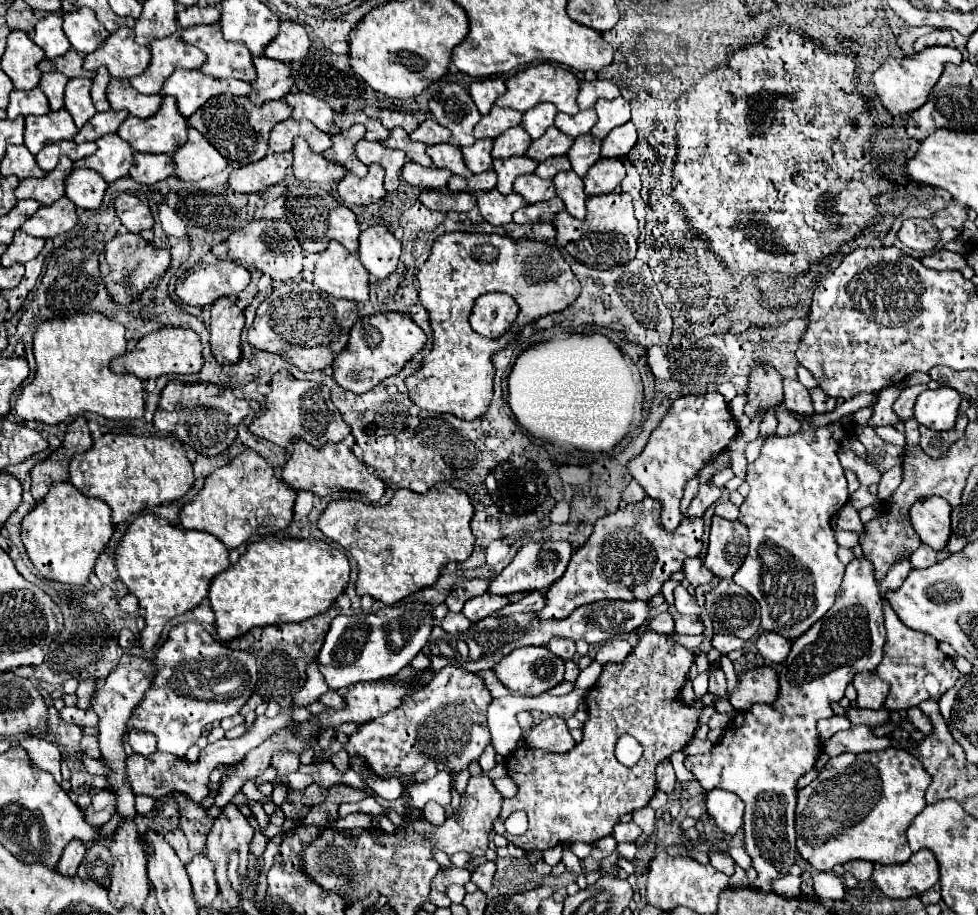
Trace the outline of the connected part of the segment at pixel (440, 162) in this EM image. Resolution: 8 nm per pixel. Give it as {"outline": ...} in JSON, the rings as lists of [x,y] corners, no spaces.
{"outline":[[[438,143],[438,145],[428,145],[426,153],[430,155],[430,159],[434,161],[436,167],[450,169],[454,175],[460,175],[466,179],[472,177],[470,169],[464,165],[464,159],[462,159],[462,153],[458,147],[448,145],[448,143]]]}

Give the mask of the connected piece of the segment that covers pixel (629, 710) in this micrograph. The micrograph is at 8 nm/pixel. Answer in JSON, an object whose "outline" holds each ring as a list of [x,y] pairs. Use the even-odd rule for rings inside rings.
{"outline":[[[644,627],[644,633],[640,635],[636,647],[628,653],[628,657],[622,663],[606,663],[594,687],[588,689],[584,697],[586,713],[588,713],[588,719],[582,727],[584,739],[576,743],[572,751],[546,753],[542,749],[522,747],[510,753],[510,757],[506,757],[508,777],[516,783],[518,793],[512,799],[504,799],[502,813],[494,821],[494,831],[498,835],[504,835],[510,843],[514,843],[524,851],[534,851],[534,849],[546,851],[560,843],[576,843],[576,841],[590,843],[594,839],[602,839],[612,833],[612,827],[618,823],[618,817],[622,813],[632,813],[636,809],[646,807],[656,793],[654,769],[672,753],[682,751],[694,737],[694,731],[698,729],[698,717],[704,709],[702,697],[696,695],[694,701],[690,703],[682,701],[682,689],[688,681],[688,673],[692,665],[694,665],[694,653],[690,649],[682,647],[672,635],[660,635]],[[626,733],[636,737],[644,747],[644,753],[634,767],[624,767],[622,763],[614,761],[614,741]],[[518,809],[526,811],[528,815],[528,831],[520,837],[510,835],[504,829],[504,819]]]}

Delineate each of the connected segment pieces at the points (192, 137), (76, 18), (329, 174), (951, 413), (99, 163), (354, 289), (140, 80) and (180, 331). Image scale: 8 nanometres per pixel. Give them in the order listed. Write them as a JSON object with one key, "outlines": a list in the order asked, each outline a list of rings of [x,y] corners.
{"outlines":[[[[188,127],[188,141],[174,151],[174,175],[182,181],[200,181],[220,173],[228,161],[194,129]]],[[[88,7],[64,13],[64,33],[78,53],[92,53],[108,37],[106,27]]],[[[302,137],[294,139],[294,163],[292,171],[298,181],[310,181],[310,183],[330,183],[330,181],[340,181],[346,175],[346,167],[338,163],[326,161],[322,155],[310,151],[308,143]]],[[[944,385],[934,391],[924,391],[914,405],[914,417],[920,425],[926,425],[936,431],[946,431],[954,427],[958,417],[958,407],[962,403],[962,395]]],[[[116,133],[106,135],[98,139],[98,149],[94,155],[84,157],[80,161],[74,161],[74,167],[88,167],[98,171],[106,183],[114,183],[120,177],[128,175],[128,169],[132,165],[132,149],[130,145],[120,139]]],[[[338,241],[330,243],[326,251],[318,255],[314,269],[314,285],[338,299],[366,301],[368,297],[368,273],[356,255],[350,255]]],[[[174,35],[156,39],[150,45],[150,51],[152,51],[152,59],[148,69],[142,75],[130,79],[130,85],[138,93],[146,93],[146,95],[160,93],[164,81],[172,75],[172,71],[198,69],[206,61],[206,55],[200,49],[186,45],[180,37]]],[[[166,327],[158,333],[148,333],[142,341],[136,341],[134,349],[112,359],[110,363],[116,373],[132,373],[138,379],[156,379],[166,373],[198,373],[202,369],[202,345],[192,329],[184,327]]]]}

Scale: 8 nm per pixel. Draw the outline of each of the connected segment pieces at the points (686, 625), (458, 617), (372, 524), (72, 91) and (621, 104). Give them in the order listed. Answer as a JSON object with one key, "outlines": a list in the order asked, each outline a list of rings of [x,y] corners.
{"outlines":[[[[670,605],[668,607],[670,611],[674,611],[676,615],[674,615],[674,619],[676,619],[676,633],[678,635],[702,635],[704,633],[704,623],[700,621],[700,617],[686,617],[686,615],[682,615],[682,613],[678,613],[676,609],[674,609],[674,605]]],[[[448,611],[448,615],[440,621],[440,627],[446,629],[448,633],[466,631],[468,625],[470,625],[470,621],[466,621],[466,617],[462,617],[462,613],[452,613],[452,611]]],[[[434,487],[434,489],[430,489],[428,493],[414,493],[414,491],[410,491],[410,489],[398,489],[398,491],[392,495],[390,503],[384,505],[384,507],[380,507],[380,505],[366,505],[366,503],[356,501],[356,499],[330,501],[328,507],[324,509],[324,513],[322,513],[320,519],[318,519],[318,529],[320,529],[326,537],[330,537],[330,539],[336,541],[338,545],[342,545],[344,551],[348,551],[348,553],[354,557],[354,561],[358,563],[358,581],[356,581],[356,587],[354,587],[354,589],[356,589],[356,595],[360,595],[360,597],[362,597],[362,595],[370,595],[372,599],[378,599],[378,601],[382,601],[384,605],[394,605],[394,603],[398,603],[400,599],[412,595],[414,591],[418,591],[418,589],[422,589],[422,587],[428,587],[428,585],[434,585],[436,579],[438,579],[440,567],[444,567],[448,561],[464,561],[464,559],[472,553],[472,547],[474,547],[474,535],[472,535],[472,531],[470,531],[472,513],[474,513],[474,507],[472,507],[472,503],[470,503],[470,499],[468,499],[466,493],[442,491],[440,487]]],[[[70,79],[66,85],[64,93],[66,109],[70,111],[78,129],[96,113],[90,99],[90,85],[92,85],[90,79]]],[[[616,97],[612,101],[596,101],[596,113],[598,113],[598,123],[590,131],[594,137],[604,139],[610,129],[630,121],[630,103],[624,97]]]]}

